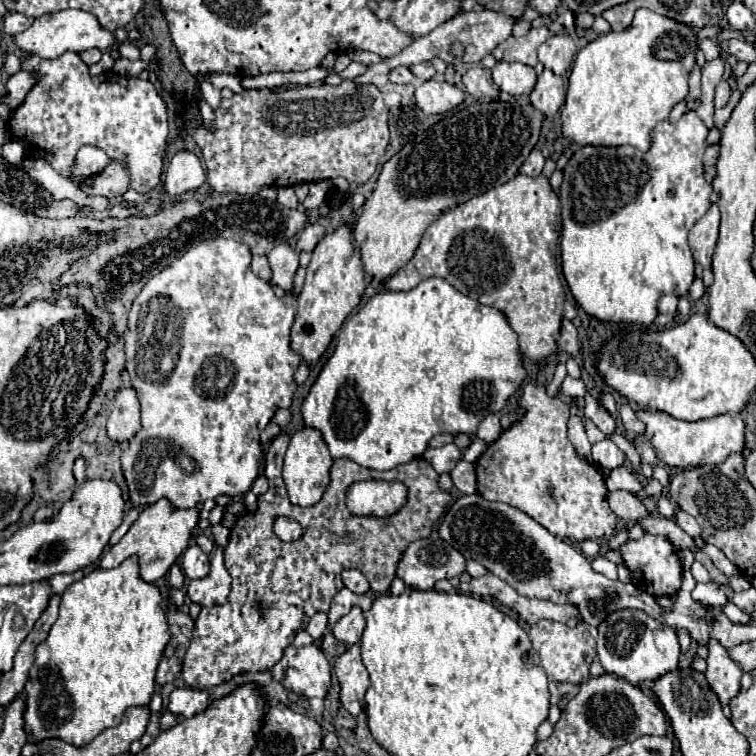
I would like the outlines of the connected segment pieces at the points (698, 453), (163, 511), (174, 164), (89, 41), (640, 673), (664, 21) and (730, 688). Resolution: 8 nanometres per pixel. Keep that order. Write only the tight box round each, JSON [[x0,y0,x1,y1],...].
[[637,410,745,468],[99,500,199,584],[165,152,205,196],[13,10,115,58],[597,608,679,684],[561,8,695,152],[705,640,741,706]]

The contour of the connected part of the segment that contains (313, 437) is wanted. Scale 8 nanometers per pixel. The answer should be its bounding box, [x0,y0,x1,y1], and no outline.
[283,428,333,506]

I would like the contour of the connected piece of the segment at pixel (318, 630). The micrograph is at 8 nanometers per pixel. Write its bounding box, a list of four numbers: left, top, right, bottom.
[307,612,329,640]

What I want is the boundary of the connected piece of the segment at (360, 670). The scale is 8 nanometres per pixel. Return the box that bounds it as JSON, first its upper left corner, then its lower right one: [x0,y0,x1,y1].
[335,644,369,716]

